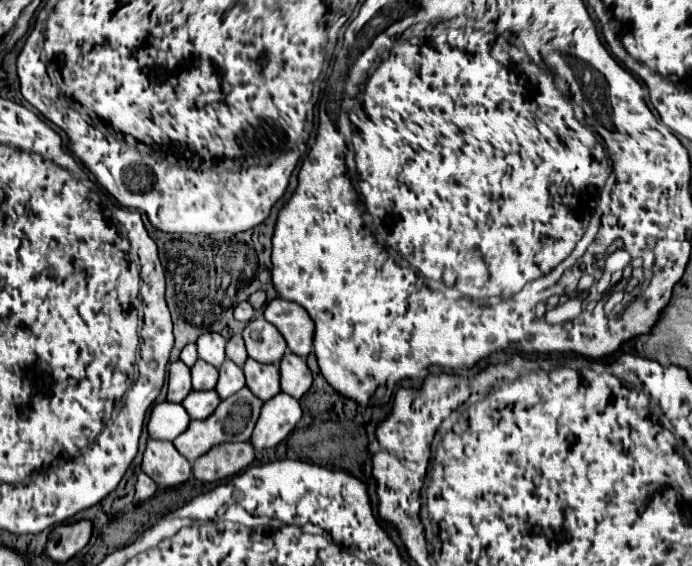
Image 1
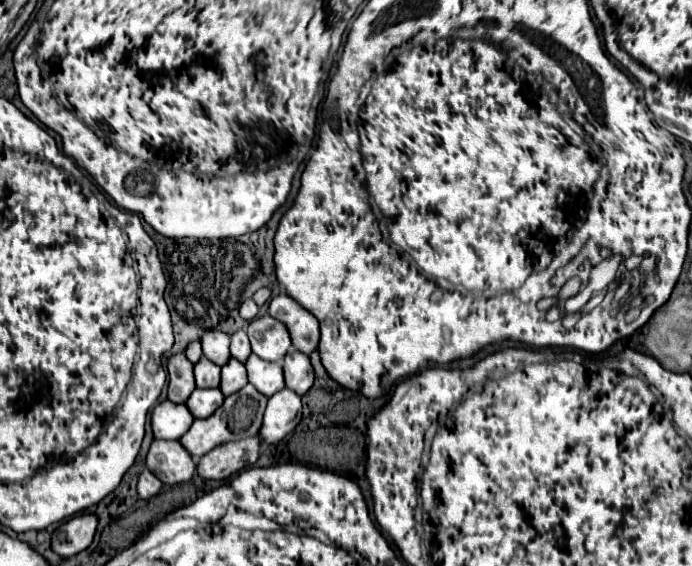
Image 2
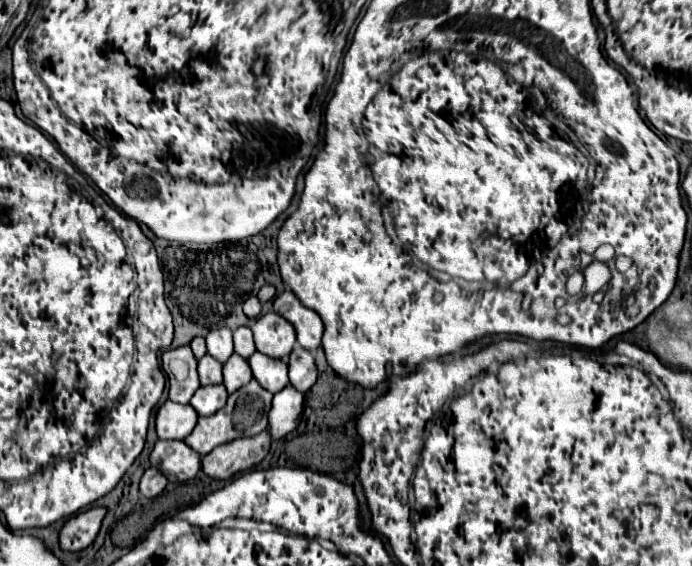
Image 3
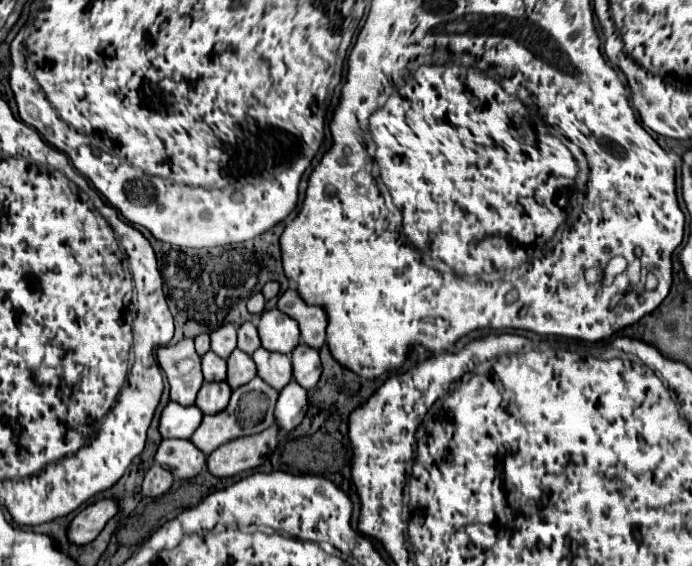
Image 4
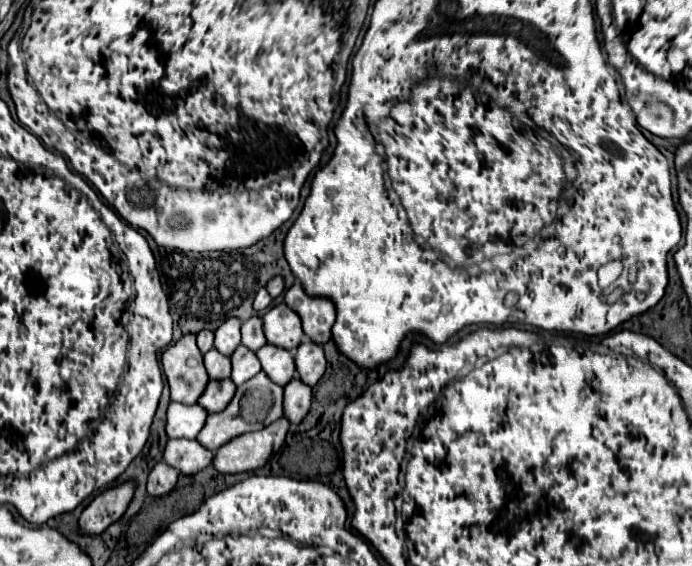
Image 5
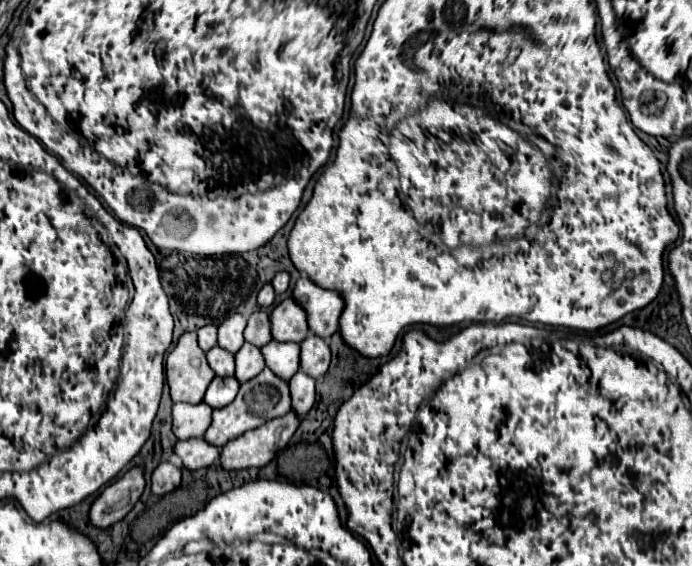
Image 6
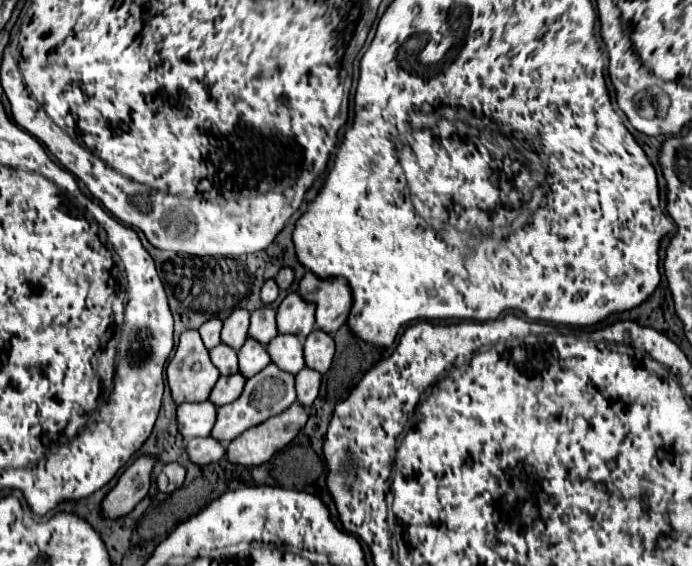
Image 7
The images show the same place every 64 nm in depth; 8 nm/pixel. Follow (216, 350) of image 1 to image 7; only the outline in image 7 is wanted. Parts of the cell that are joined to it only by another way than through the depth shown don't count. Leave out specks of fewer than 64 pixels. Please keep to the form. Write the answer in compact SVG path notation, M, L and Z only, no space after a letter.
M234 310L226 320L222 328L222 342L232 346L234 350L240 350L248 338L248 322L250 312L248 310Z

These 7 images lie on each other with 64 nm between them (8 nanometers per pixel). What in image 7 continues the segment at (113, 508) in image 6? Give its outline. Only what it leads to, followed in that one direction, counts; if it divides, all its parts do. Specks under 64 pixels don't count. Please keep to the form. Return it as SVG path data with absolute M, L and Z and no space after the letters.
M138 456L120 476L118 484L102 502L102 512L108 518L118 518L134 510L134 506L150 490L150 474L158 462L158 456Z

